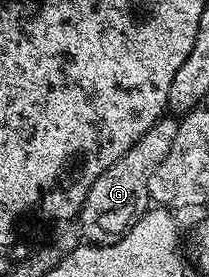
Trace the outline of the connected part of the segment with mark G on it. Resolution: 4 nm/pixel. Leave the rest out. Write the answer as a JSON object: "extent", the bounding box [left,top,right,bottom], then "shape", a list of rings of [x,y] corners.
{"extent":[79,115,179,245],"shape":[[[166,115],[150,127],[144,135],[131,146],[95,183],[91,183],[91,191],[87,191],[87,199],[79,214],[81,236],[86,242],[95,245],[109,245],[117,241],[138,219],[149,212],[149,184],[151,175],[155,175],[155,167],[163,163],[167,151],[171,151],[171,143],[175,143],[175,134],[179,132],[179,120],[176,116]]]}

